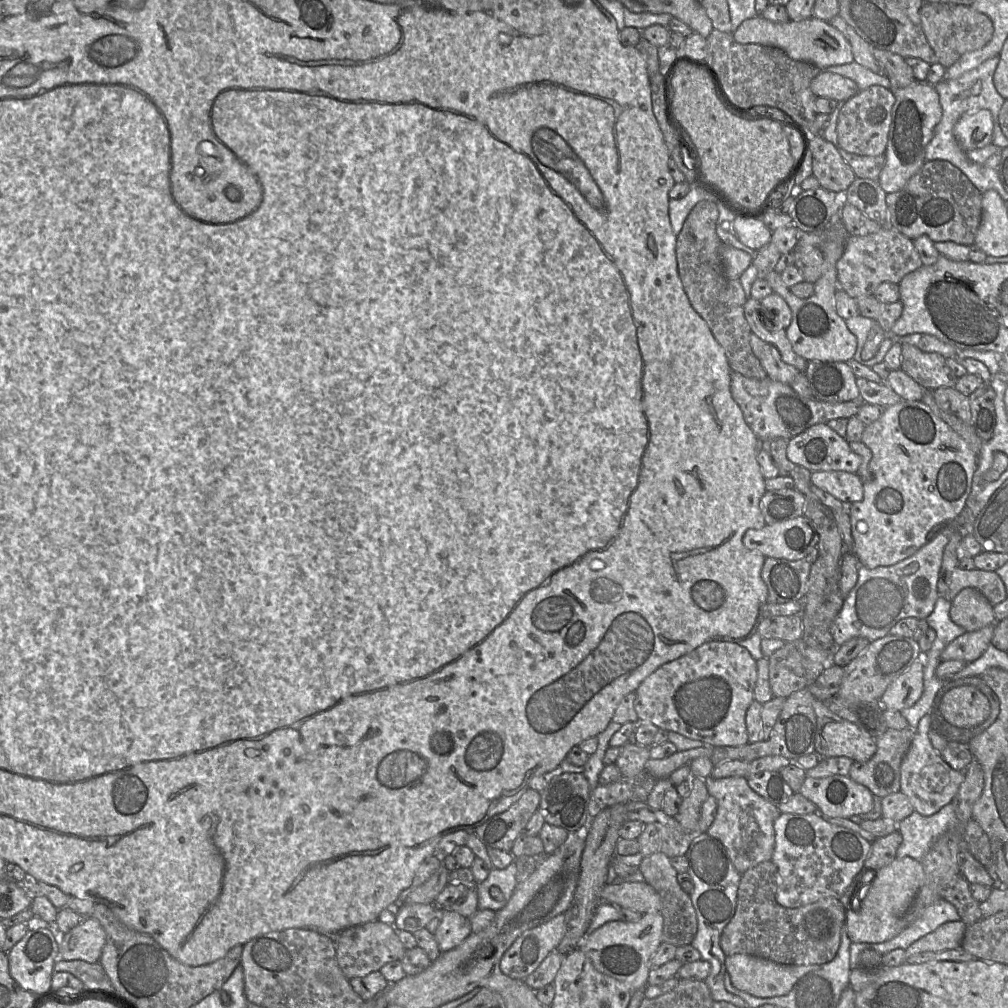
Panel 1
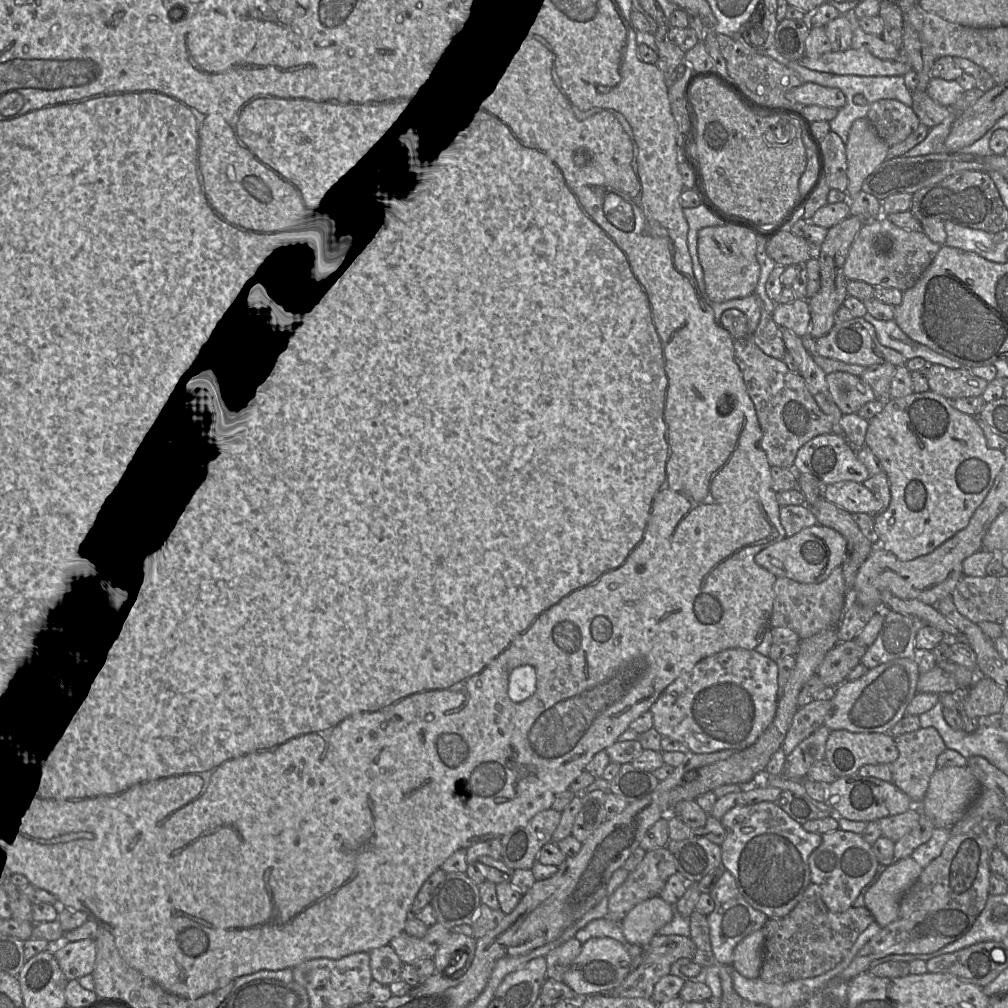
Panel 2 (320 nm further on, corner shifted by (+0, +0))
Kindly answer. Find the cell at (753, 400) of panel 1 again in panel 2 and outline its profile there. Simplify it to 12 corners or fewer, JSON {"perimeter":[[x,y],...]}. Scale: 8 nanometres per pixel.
{"perimeter":[[748,338],[735,362],[771,466],[832,424],[804,378]]}

